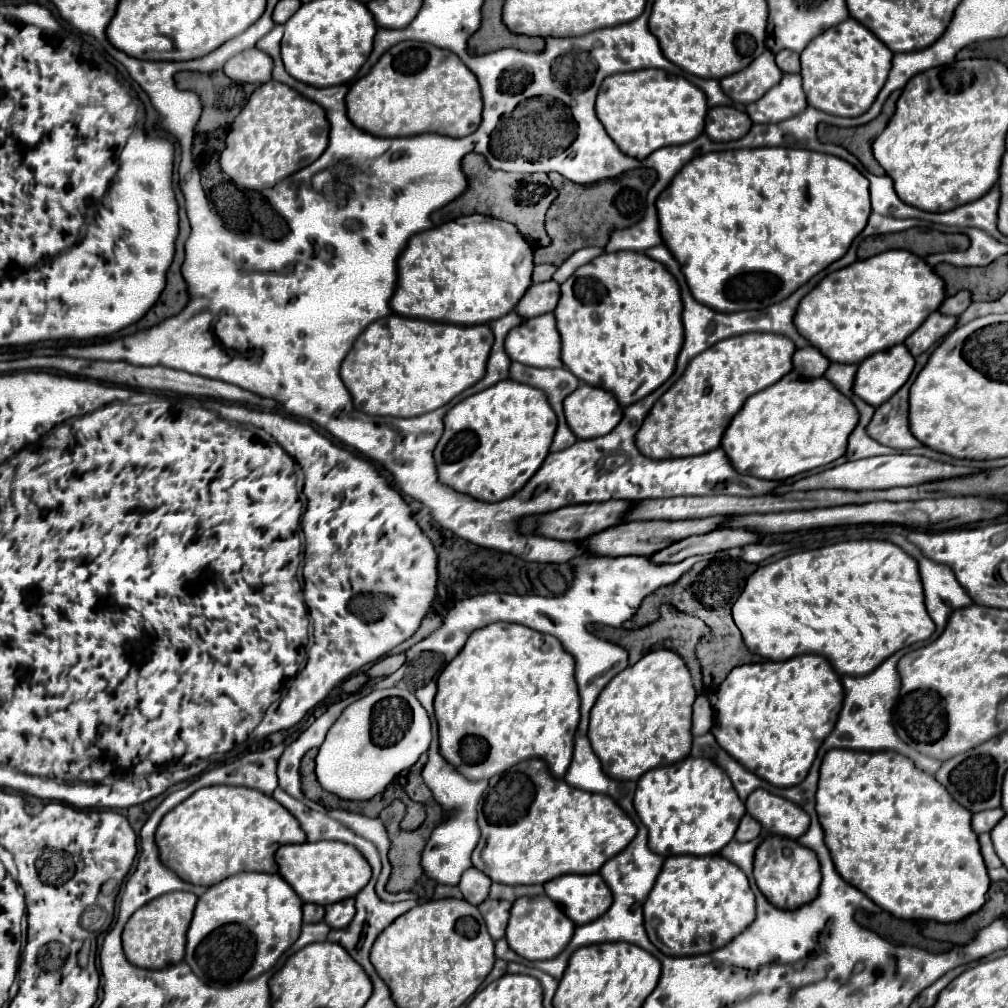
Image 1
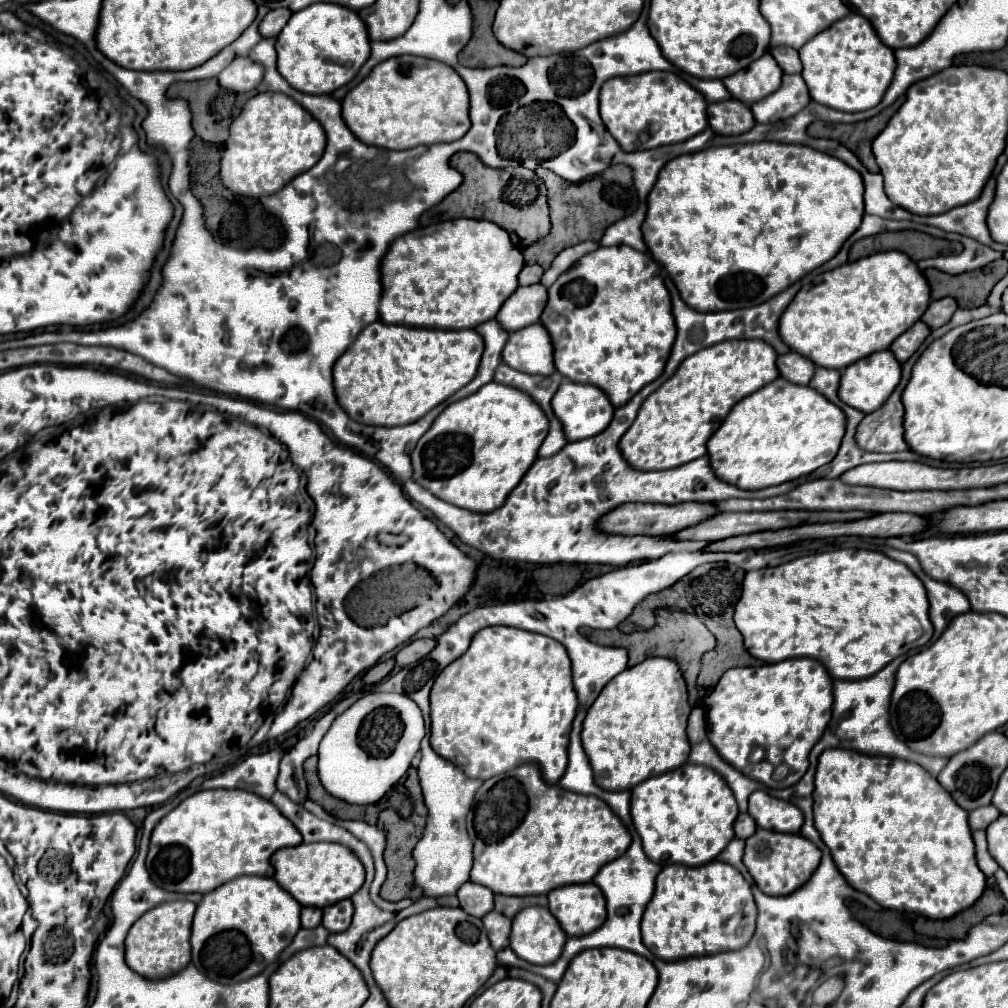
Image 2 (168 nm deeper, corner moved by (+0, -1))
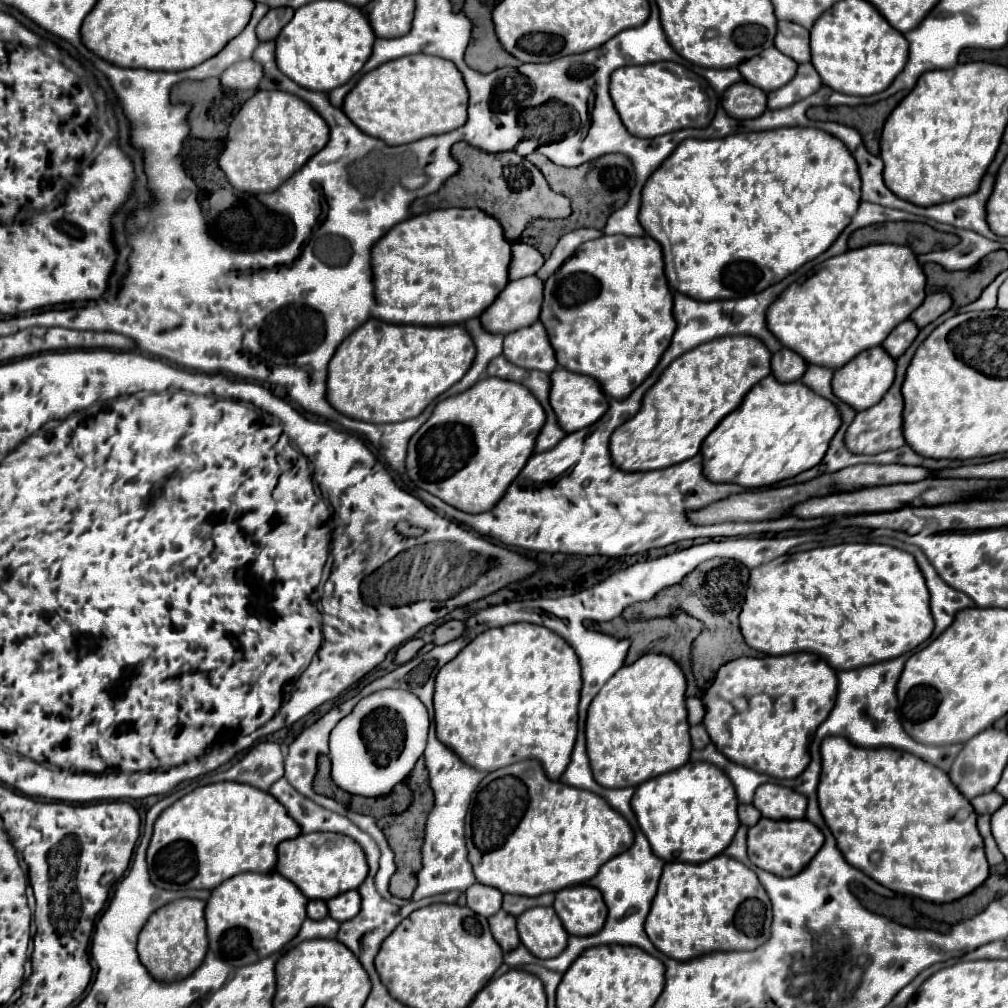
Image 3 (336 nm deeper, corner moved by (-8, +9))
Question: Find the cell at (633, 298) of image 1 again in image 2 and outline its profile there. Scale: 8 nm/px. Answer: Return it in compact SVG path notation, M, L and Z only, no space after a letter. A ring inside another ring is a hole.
M612 246L612 248L598 248L590 254L586 254L584 258L580 258L574 268L570 268L568 272L564 272L550 288L548 288L548 304L546 310L542 312L542 324L546 326L546 330L550 332L552 344L554 344L554 364L556 370L566 376L572 382L580 382L580 384L592 384L598 386L600 390L604 390L604 394L608 394L610 402L618 408L624 406L636 392L640 392L646 384L654 382L662 372L664 372L664 362L668 360L668 354L672 350L672 342L676 340L676 322L672 322L672 302L670 302L670 294L668 288L664 284L664 280L660 278L660 268L658 264L648 256L642 254L638 250L632 250L630 246Z

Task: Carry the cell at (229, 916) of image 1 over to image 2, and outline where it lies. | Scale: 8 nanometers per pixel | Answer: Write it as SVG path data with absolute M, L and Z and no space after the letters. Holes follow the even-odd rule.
M238 876L204 894L192 922L192 964L220 984L244 982L272 964L300 930L302 906L274 878Z

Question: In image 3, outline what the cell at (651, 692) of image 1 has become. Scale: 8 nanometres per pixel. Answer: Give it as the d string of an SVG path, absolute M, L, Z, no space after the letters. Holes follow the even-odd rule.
M646 654L630 666L622 666L596 694L588 708L586 718L586 750L592 766L594 780L604 788L640 786L644 780L656 778L664 772L672 772L684 766L690 758L690 734L684 708L686 678L680 666L662 654Z

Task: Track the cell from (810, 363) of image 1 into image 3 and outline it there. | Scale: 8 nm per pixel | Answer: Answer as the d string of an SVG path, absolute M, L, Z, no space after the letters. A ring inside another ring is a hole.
M782 348L772 354L772 376L780 382L796 382L806 372L806 362L792 350Z

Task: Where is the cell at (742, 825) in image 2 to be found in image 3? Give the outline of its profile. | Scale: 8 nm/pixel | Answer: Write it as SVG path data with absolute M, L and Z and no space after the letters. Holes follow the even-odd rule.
M740 804L738 806L738 818L744 826L754 826L762 818L762 814L752 804Z

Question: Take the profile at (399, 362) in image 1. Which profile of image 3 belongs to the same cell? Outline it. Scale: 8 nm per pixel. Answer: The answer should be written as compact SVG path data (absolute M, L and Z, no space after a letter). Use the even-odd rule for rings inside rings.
M366 320L338 346L328 366L326 398L340 414L392 424L416 418L470 368L476 348L464 326L412 326Z

